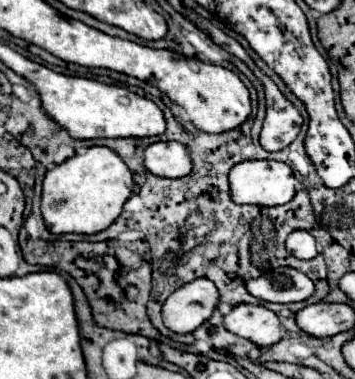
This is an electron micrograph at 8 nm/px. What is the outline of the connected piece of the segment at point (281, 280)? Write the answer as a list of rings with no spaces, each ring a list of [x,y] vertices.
[[[278,267],[258,279],[250,279],[246,289],[250,295],[272,303],[306,301],[316,291],[312,279],[292,267]]]

